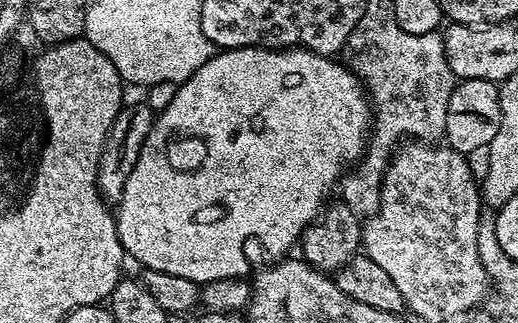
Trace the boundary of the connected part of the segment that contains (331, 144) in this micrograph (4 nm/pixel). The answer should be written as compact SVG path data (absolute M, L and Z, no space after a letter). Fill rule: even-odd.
M230 48L220 50L211 60L204 63L174 94L174 102L166 106L152 121L152 129L140 151L134 170L126 181L126 190L118 202L115 213L118 238L125 253L138 263L144 264L147 270L158 270L162 274L178 274L178 278L190 278L190 282L203 286L206 283L218 282L219 279L241 279L248 274L248 256L244 247L248 240L256 239L272 258L280 258L292 247L297 247L304 232L323 213L334 189L339 185L346 169L344 164L352 164L364 152L368 144L368 128L373 127L374 117L368 94L360 83L360 77L339 59L330 56L319 56L306 48Z

